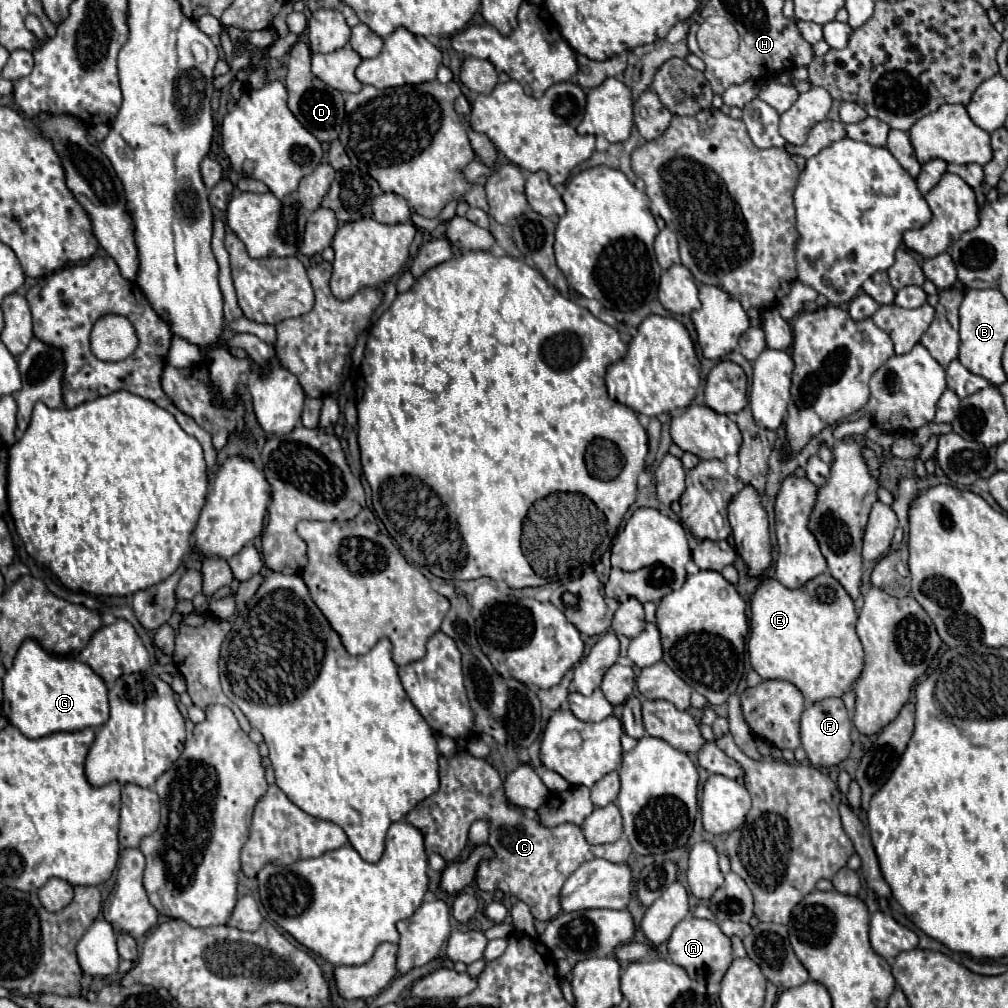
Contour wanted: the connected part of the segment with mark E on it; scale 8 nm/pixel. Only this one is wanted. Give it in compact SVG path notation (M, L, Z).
M822 573L798 589L788 589L774 577L762 579L750 597L750 611L750 665L762 679L790 681L800 689L804 699L816 703L826 697L842 697L842 693L852 687L852 683L862 673L864 651L856 633L858 615L854 611L852 599L830 573Z

